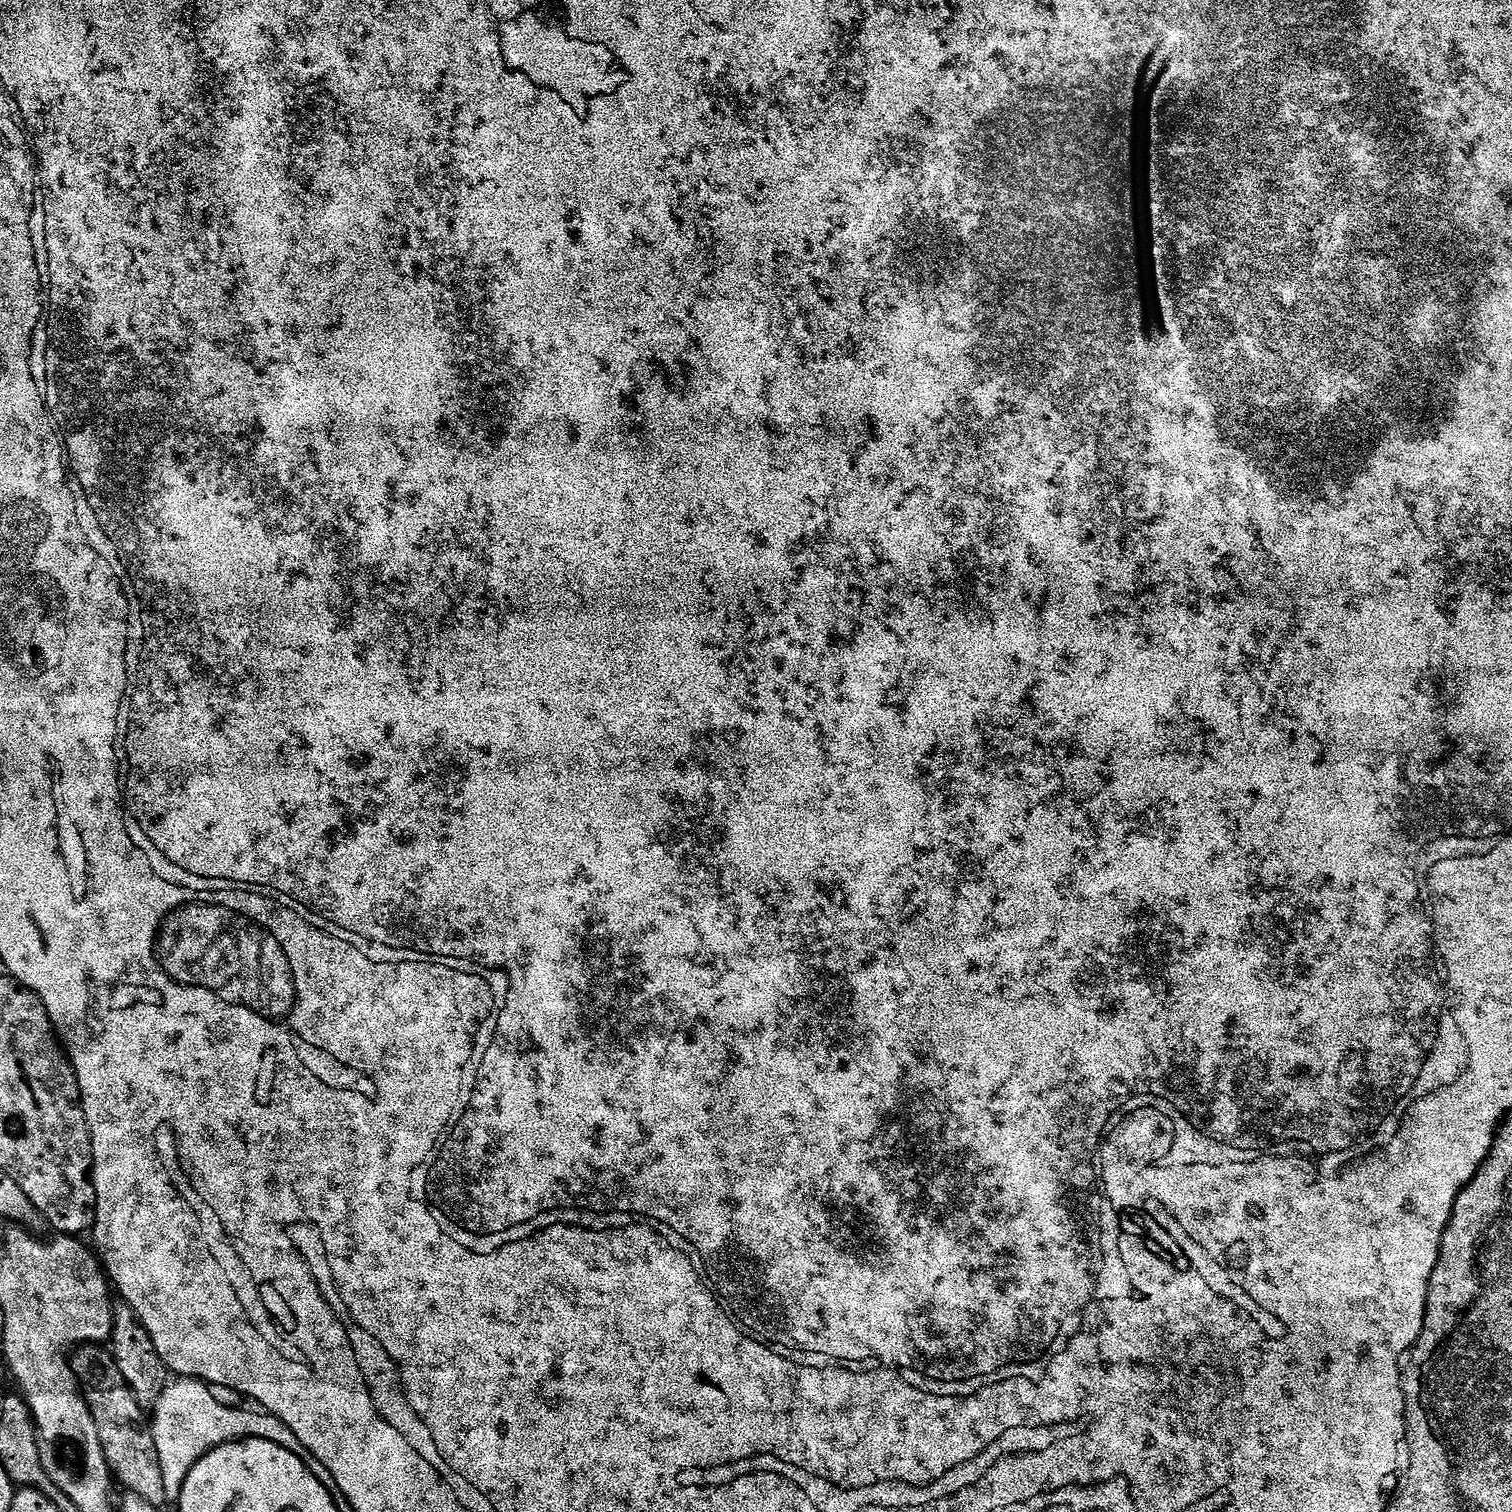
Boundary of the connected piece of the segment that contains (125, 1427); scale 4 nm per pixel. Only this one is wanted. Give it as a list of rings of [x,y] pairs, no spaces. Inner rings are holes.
[[[86,1344],[71,1353],[70,1363],[90,1406],[90,1414],[94,1414],[94,1426],[98,1426],[98,1438],[115,1483],[150,1504],[163,1505],[167,1496],[152,1429],[146,1416],[144,1420],[146,1409],[126,1386],[111,1351],[98,1344]]]

